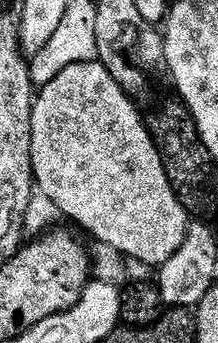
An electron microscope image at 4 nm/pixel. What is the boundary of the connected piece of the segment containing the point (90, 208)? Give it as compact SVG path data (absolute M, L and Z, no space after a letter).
M98 61L67 64L59 72L52 74L47 81L48 83L40 91L38 88L34 92L31 104L31 174L34 186L38 188L42 195L49 197L49 201L53 201L53 205L57 205L60 216L66 217L68 215L73 222L80 223L89 234L96 235L101 242L107 243L103 245L106 245L110 250L119 251L126 257L137 257L137 261L145 261L152 265L160 265L165 262L181 245L189 216L184 206L177 201L172 186L169 185L169 171L165 160L159 154L159 148L155 146L150 131L147 130L144 116L142 114L139 116L140 108L135 100L124 93L121 85L117 85L117 81L113 81L111 74Z

